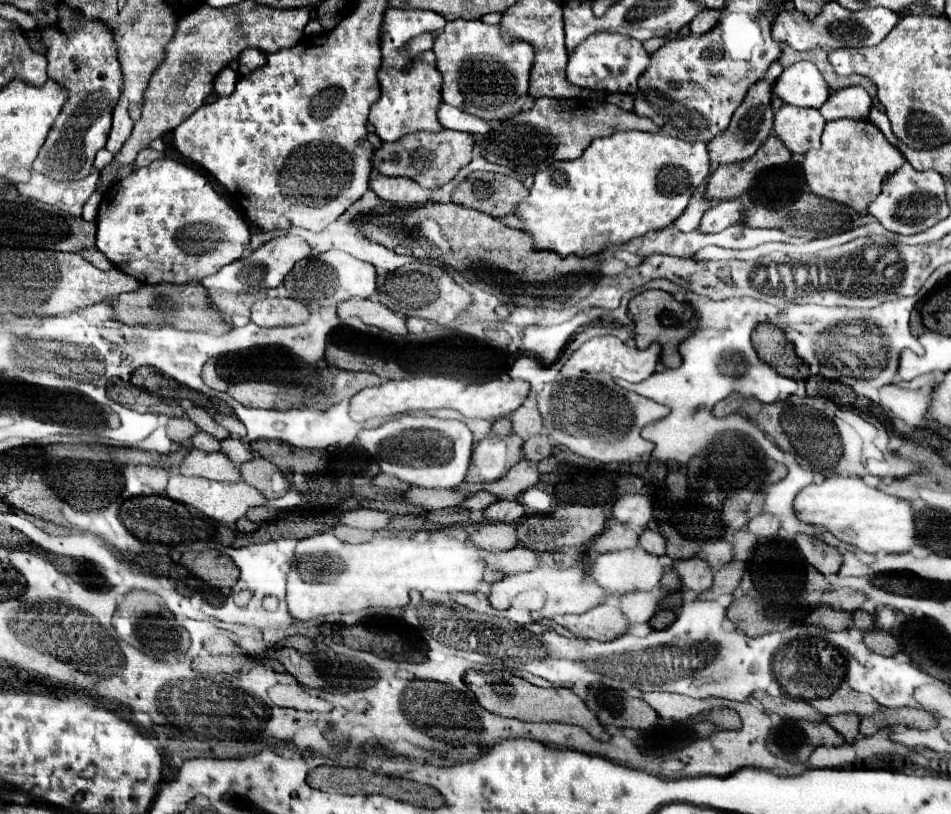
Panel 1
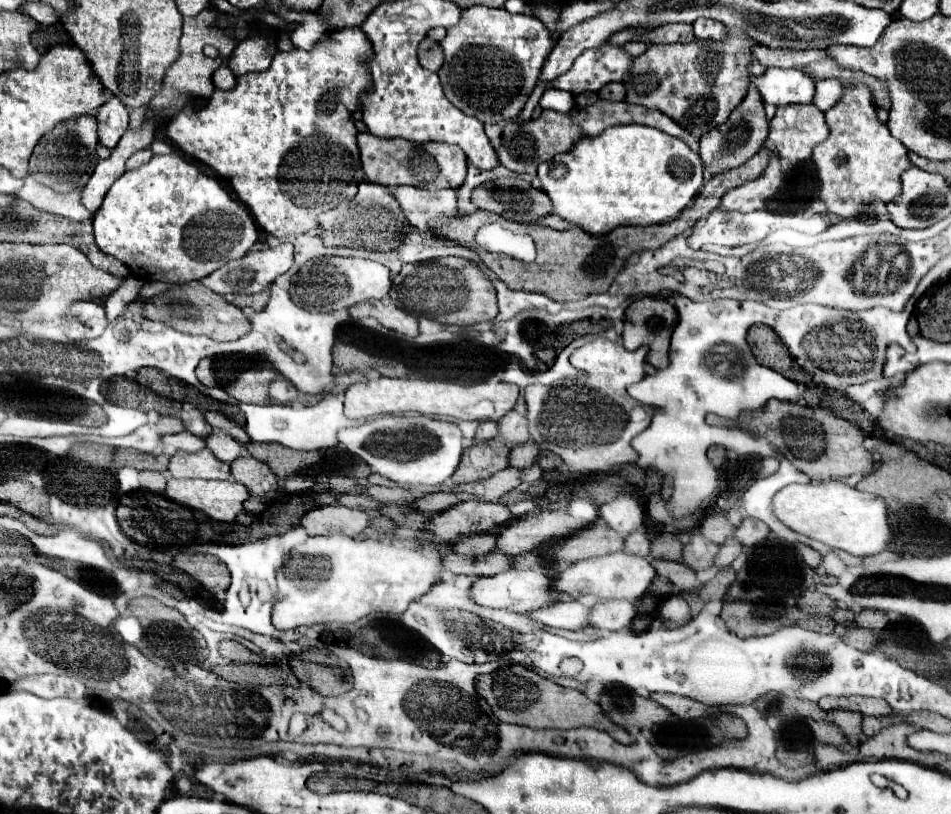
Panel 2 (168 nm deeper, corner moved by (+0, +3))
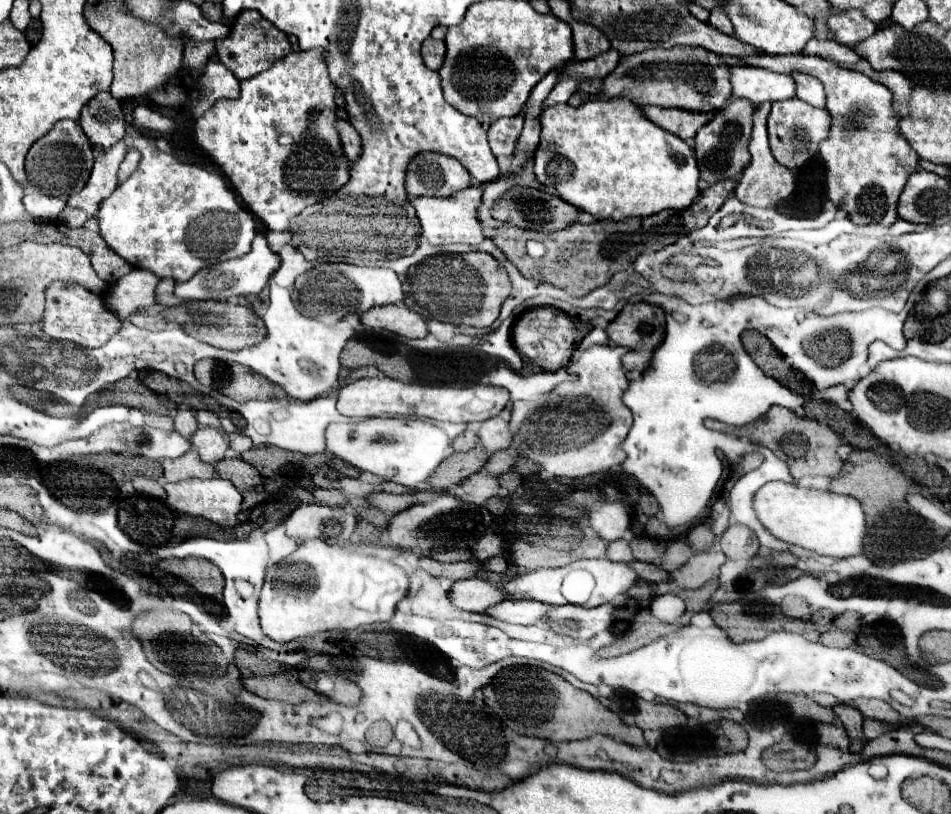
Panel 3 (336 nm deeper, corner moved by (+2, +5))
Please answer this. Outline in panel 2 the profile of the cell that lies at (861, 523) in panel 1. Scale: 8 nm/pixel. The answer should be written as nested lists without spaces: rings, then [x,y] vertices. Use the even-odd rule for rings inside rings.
[[[837,480],[789,484],[773,498],[775,516],[791,530],[819,540],[833,550],[845,550],[855,556],[871,556],[887,550],[891,542],[891,524],[887,520],[887,504],[881,496],[861,492]]]

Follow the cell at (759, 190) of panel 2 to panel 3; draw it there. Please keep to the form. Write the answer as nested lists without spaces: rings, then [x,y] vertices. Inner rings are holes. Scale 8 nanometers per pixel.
[[[759,104],[755,106],[755,116],[753,116],[753,136],[749,142],[749,154],[751,154],[751,164],[743,170],[741,180],[735,188],[735,196],[749,204],[749,206],[775,206],[779,200],[785,200],[791,196],[791,192],[795,190],[795,176],[791,170],[787,170],[785,166],[781,166],[771,150],[769,150],[769,140],[767,140],[767,116],[769,116],[771,104]]]

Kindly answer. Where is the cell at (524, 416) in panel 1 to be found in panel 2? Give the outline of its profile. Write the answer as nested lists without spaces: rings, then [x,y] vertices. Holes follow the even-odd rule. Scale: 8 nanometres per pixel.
[[[511,410],[509,414],[505,414],[499,422],[499,434],[511,446],[527,442],[531,438],[529,426],[527,426],[527,414],[521,414],[517,410]]]

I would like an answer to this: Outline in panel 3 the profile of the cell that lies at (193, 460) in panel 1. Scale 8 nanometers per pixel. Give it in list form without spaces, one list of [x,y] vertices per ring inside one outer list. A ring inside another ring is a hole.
[[[189,450],[185,456],[179,456],[175,460],[163,460],[165,478],[167,482],[181,482],[187,478],[213,478],[217,476],[215,468],[211,464],[201,462],[195,450]]]

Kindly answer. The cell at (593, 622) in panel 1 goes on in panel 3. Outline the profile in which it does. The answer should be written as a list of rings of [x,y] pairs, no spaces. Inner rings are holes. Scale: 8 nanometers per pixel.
[[[503,600],[501,604],[487,608],[485,614],[509,624],[543,624],[549,608],[553,606],[535,600]]]

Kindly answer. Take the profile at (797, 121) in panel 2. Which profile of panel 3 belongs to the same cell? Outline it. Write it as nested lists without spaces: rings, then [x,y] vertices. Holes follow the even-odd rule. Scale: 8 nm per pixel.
[[[797,98],[773,102],[767,126],[769,126],[771,152],[775,160],[789,170],[801,168],[807,160],[811,160],[817,154],[819,142],[829,136],[829,124],[831,124],[831,116],[827,108],[813,108],[811,104],[805,104],[803,100]]]

